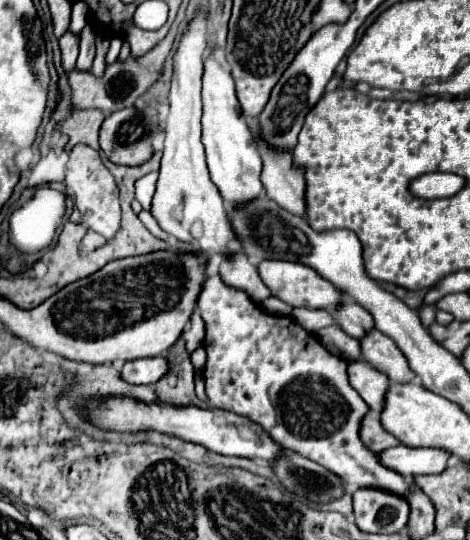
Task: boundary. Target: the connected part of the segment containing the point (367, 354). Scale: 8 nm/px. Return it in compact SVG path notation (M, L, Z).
M372 329L360 343L362 359L374 369L386 373L392 383L408 383L416 379L414 371L408 367L408 359L404 359L404 353L378 329Z

